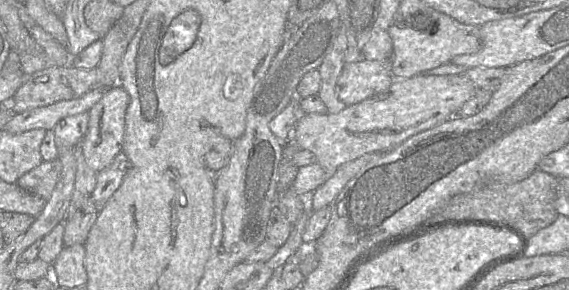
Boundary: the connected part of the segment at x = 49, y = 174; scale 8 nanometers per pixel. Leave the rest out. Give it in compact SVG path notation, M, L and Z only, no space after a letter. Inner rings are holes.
M60 160L44 161L24 174L16 183L22 189L49 200L62 172Z

